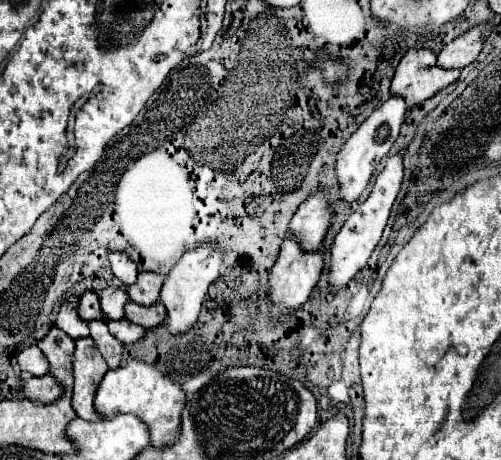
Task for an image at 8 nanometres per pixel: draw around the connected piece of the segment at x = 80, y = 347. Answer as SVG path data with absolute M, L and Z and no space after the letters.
M91 337L75 341L77 349L73 355L73 375L75 375L75 387L73 387L73 409L79 417L87 421L99 421L103 419L95 411L95 393L97 387L107 373L107 363L99 355L95 343Z

